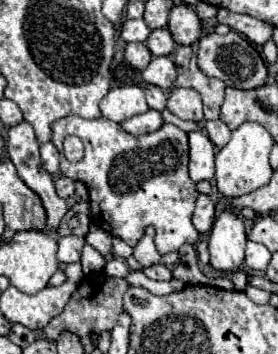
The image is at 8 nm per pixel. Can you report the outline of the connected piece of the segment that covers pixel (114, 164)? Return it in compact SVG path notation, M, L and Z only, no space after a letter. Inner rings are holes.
M66 115L52 123L52 143L62 153L60 175L80 179L88 187L94 225L120 237L130 247L152 225L156 229L154 243L162 255L178 251L184 243L198 243L200 233L192 225L198 191L188 175L188 135L182 129L164 123L160 131L130 135L118 123L104 117L82 119L78 115ZM68 135L76 135L84 143L86 153L80 163L70 163L62 153L62 141Z

